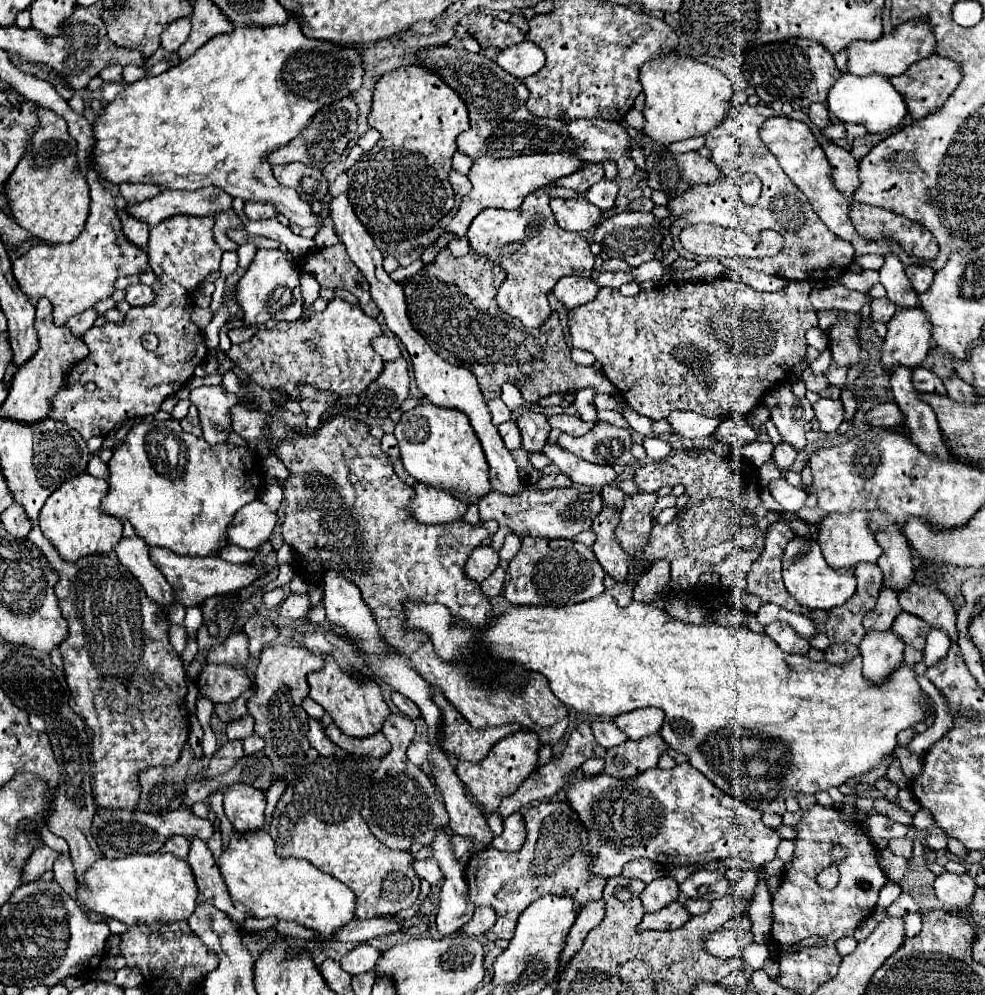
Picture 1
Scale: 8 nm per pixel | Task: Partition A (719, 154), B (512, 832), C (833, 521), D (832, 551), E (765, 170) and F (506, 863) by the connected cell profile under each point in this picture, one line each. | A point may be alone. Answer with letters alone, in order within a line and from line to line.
A E
B
C D
F

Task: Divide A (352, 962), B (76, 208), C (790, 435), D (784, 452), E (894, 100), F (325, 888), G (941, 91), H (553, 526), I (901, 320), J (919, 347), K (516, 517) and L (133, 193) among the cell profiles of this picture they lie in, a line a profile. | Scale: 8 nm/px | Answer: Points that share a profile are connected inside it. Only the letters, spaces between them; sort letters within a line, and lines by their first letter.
A
B
C
D
E
F
G
H K
I J
L

